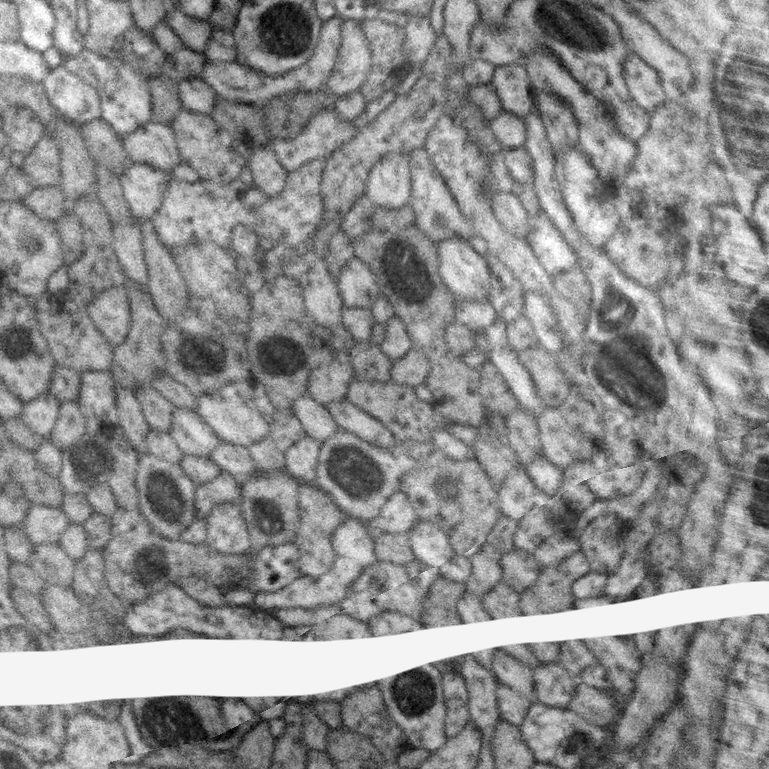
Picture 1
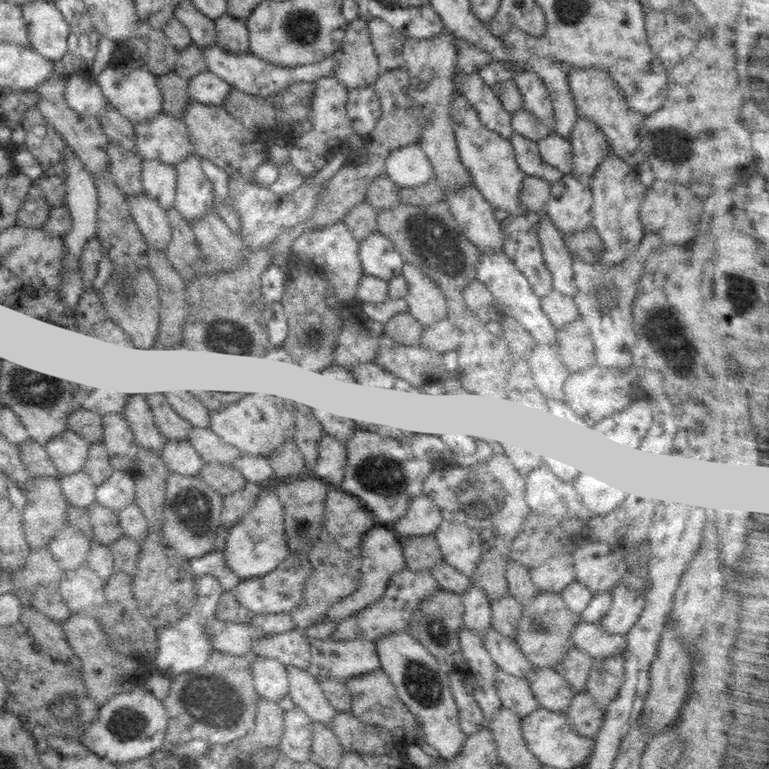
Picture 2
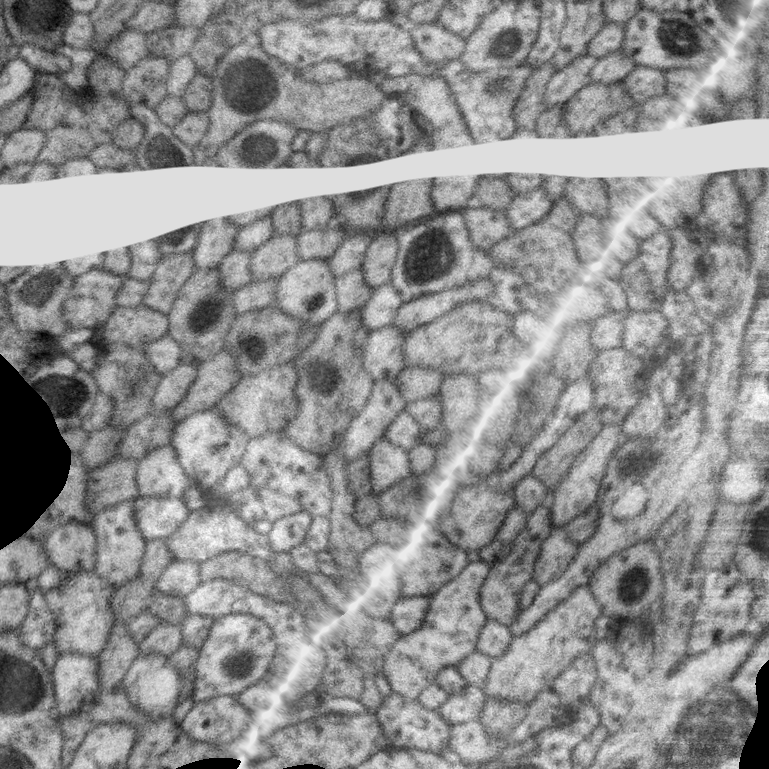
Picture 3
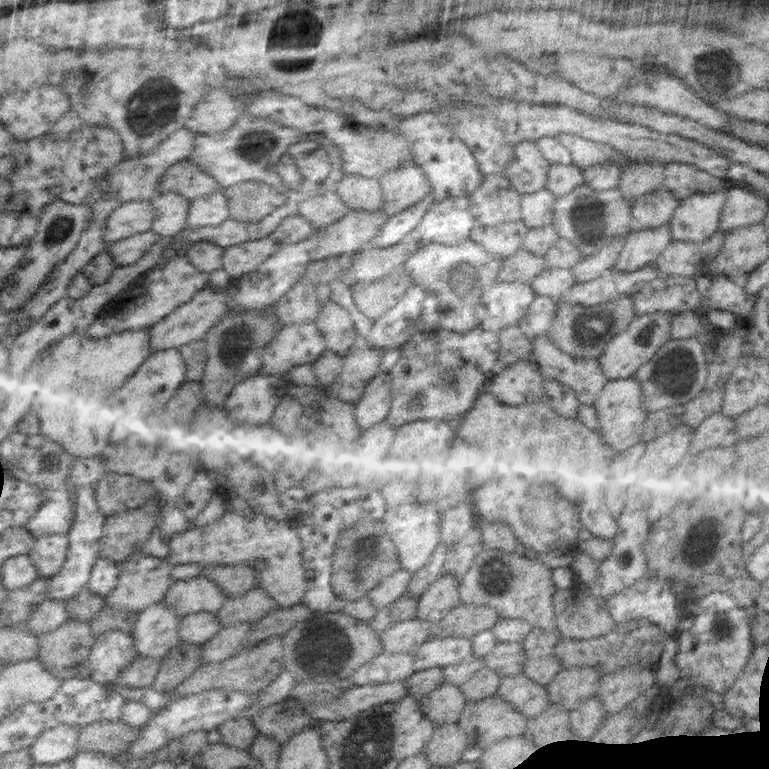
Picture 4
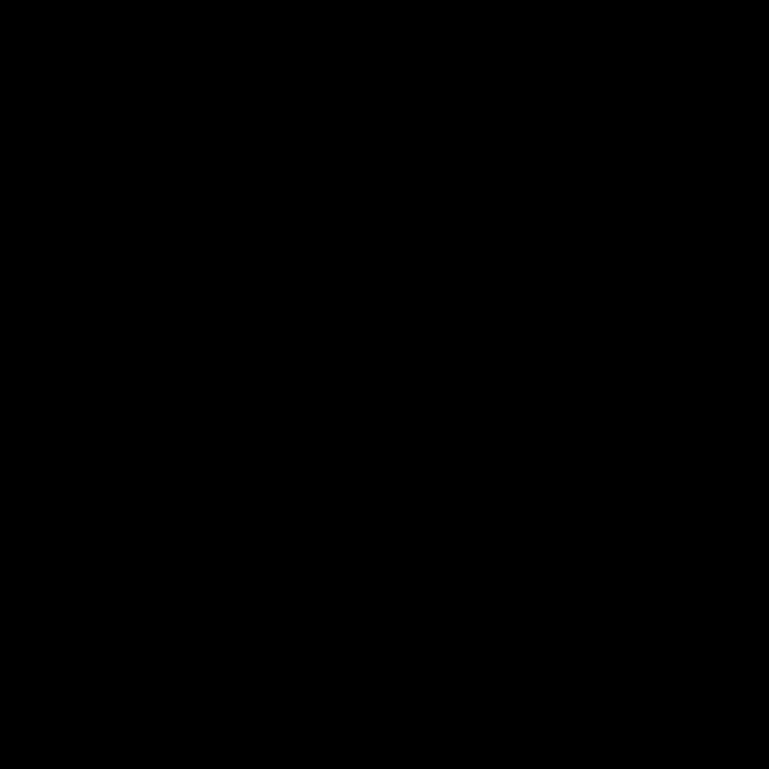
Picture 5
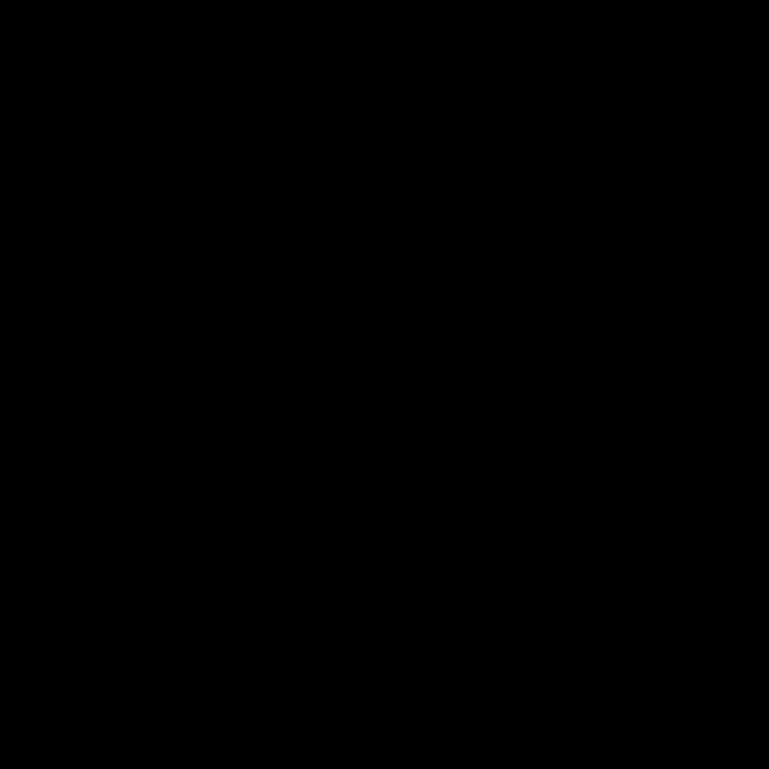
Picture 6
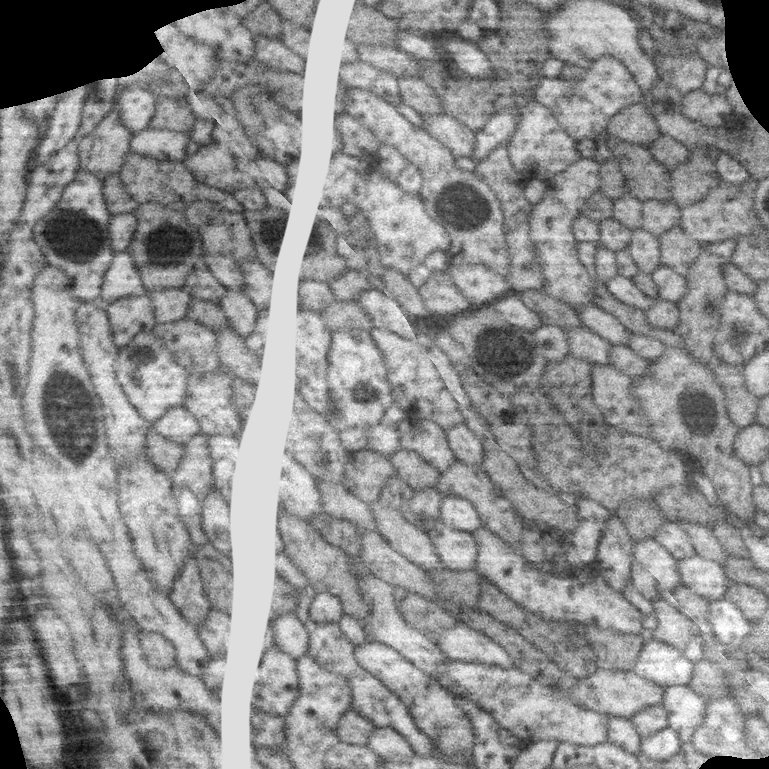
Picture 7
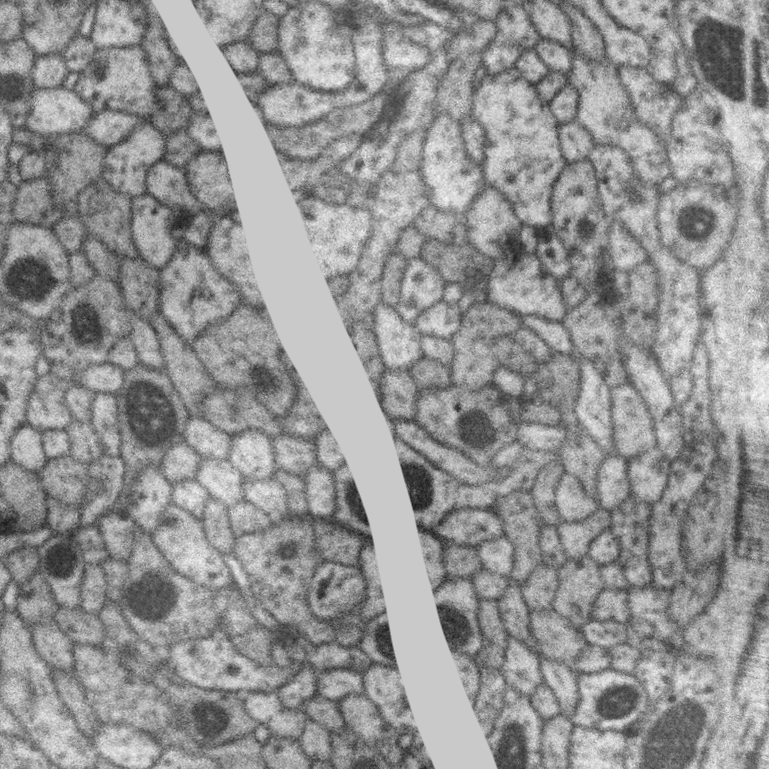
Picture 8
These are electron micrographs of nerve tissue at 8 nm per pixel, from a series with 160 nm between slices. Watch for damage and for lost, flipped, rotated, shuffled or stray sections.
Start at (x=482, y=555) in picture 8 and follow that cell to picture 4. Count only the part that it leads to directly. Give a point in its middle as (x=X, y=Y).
(x=505, y=304)

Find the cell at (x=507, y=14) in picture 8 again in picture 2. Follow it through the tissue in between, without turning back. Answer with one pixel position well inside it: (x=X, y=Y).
(x=606, y=31)

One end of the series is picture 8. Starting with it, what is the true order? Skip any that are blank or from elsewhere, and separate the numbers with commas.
8, 3, 1, 2, 4, 7

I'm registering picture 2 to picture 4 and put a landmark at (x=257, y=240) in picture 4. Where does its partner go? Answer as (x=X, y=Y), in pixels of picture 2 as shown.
(x=535, y=250)

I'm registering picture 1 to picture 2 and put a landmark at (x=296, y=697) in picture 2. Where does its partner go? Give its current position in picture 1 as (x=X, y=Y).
(x=288, y=709)

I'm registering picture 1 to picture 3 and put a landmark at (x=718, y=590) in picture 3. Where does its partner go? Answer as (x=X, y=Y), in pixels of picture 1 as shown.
(x=731, y=263)

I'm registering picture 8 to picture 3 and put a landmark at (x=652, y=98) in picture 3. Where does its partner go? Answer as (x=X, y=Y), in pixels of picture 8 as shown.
(x=599, y=644)

